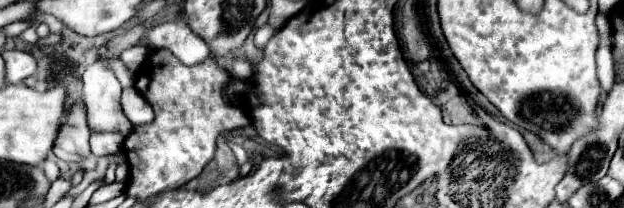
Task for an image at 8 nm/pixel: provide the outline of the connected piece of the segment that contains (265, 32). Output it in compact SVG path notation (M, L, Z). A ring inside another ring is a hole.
M265 24L265 26L261 26L257 32L255 32L255 46L257 48L263 48L273 36L277 34L277 28L273 30L273 26L271 24Z

